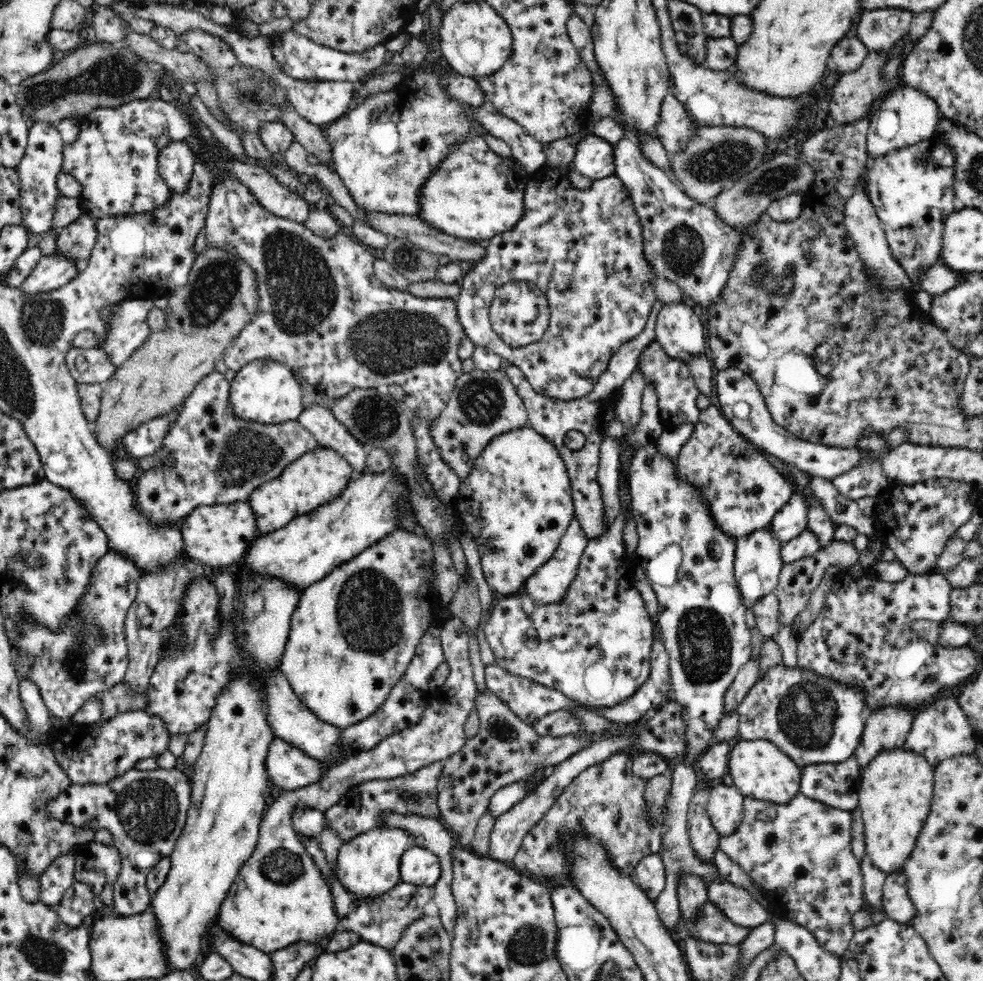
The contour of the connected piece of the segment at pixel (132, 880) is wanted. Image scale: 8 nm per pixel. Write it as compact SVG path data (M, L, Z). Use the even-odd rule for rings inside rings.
M134 768L115 776L109 781L90 781L85 783L70 783L66 788L58 791L44 806L43 814L48 820L59 820L64 824L71 824L76 830L89 830L100 832L108 830L112 834L112 844L119 850L122 857L120 872L113 882L113 898L110 908L103 906L97 913L98 918L134 917L150 910L153 902L153 893L147 887L146 876L149 870L162 857L168 856L174 850L176 841L186 824L191 793L191 781L179 771L171 768L168 770L154 769L149 771Z

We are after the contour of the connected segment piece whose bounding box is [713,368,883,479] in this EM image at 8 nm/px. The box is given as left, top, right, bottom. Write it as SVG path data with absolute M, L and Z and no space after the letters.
M737 368L720 370L713 380L716 382L716 405L729 421L729 424L747 441L752 442L756 448L766 451L768 455L776 457L782 463L790 463L800 471L812 476L834 479L859 467L866 467L882 461L881 452L861 450L858 447L823 446L823 444L814 444L794 437L782 426L774 423L757 384L751 376L744 374Z

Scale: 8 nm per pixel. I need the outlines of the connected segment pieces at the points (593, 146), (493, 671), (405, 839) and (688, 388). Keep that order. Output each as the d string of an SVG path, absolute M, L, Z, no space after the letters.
M594 134L588 135L577 146L573 160L576 168L594 182L616 175L614 145Z
M498 665L485 666L485 686L508 704L510 710L530 724L545 714L580 706L566 699L563 692L546 688L519 676L508 674Z
M386 825L372 827L340 846L337 853L338 877L348 891L360 897L386 892L401 881L399 870L402 854L414 843L414 835L406 829L388 828Z
M654 340L642 350L637 371L642 375L645 384L649 384L656 393L663 431L674 431L680 424L698 423L701 410L698 408L696 400L701 392L690 374L687 361L668 355L664 352L660 342Z

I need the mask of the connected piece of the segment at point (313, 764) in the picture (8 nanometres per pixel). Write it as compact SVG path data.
M278 737L272 740L268 748L266 771L272 782L284 791L318 784L327 774L326 766L319 760Z

